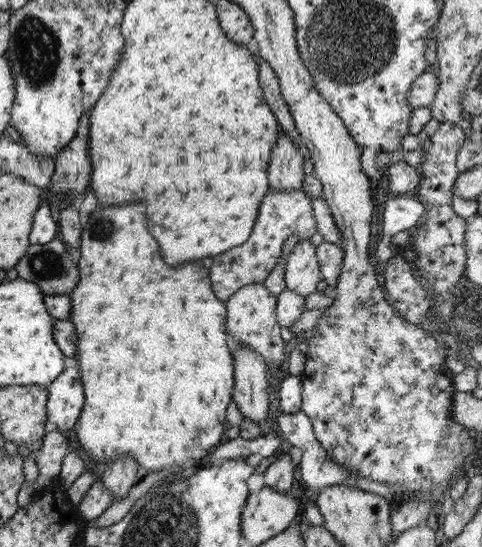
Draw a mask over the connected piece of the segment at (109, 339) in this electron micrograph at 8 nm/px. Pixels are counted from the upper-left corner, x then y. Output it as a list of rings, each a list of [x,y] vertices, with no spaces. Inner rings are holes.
[[[142,202],[128,206],[95,207],[83,221],[75,261],[78,272],[77,285],[67,297],[70,308],[68,320],[73,324],[74,332],[77,334],[77,355],[72,363],[78,368],[84,391],[83,407],[73,427],[76,442],[80,444],[82,452],[94,460],[104,460],[106,463],[118,455],[130,455],[138,463],[141,475],[164,470],[168,478],[175,477],[178,466],[186,460],[195,460],[199,462],[199,466],[203,465],[209,453],[225,439],[225,410],[233,391],[233,356],[226,344],[228,336],[225,333],[224,303],[216,300],[210,290],[208,270],[202,268],[200,261],[180,266],[166,266],[164,260],[160,260],[160,252],[146,228]]]

